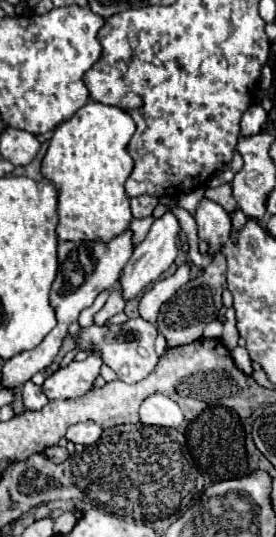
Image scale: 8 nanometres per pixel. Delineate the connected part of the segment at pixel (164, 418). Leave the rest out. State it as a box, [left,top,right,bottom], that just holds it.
[140,395,184,427]

